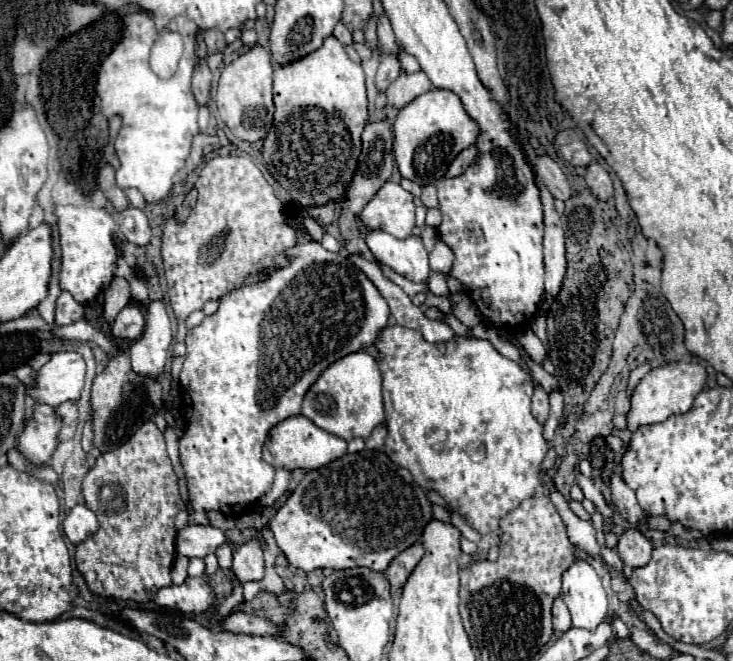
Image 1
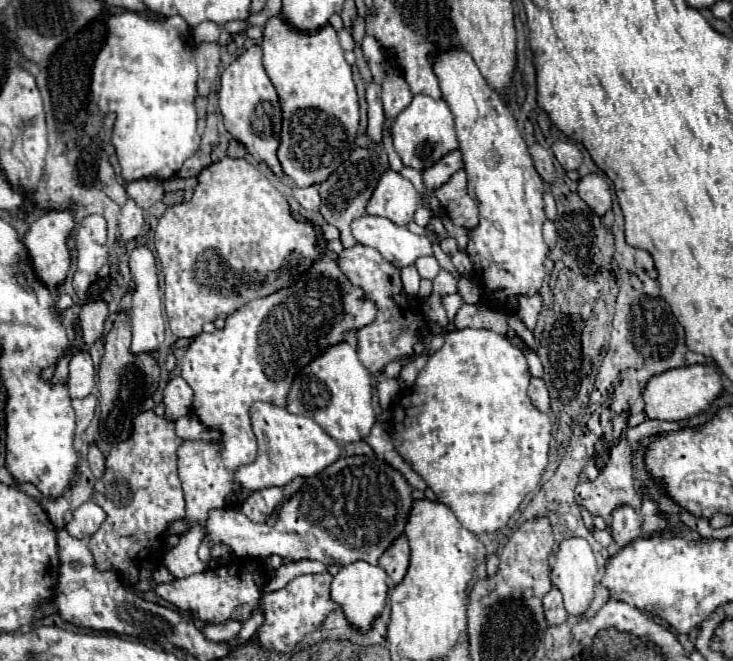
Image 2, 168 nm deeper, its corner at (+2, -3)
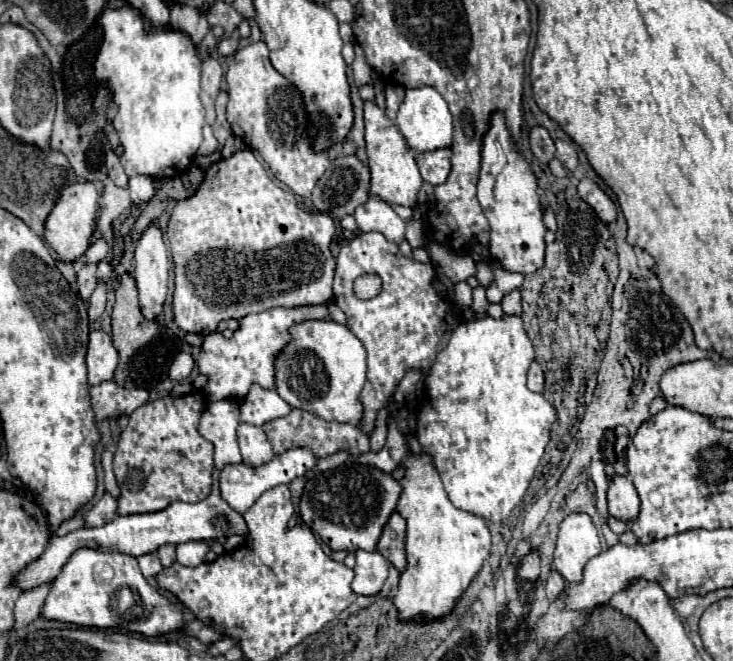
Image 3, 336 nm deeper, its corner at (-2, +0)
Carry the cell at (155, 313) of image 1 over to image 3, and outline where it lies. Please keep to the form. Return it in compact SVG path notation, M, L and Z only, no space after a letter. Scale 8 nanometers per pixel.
M153 221L143 231L135 247L133 261L135 261L133 277L137 281L143 315L147 319L159 319L167 295L169 257L167 257L167 245L163 241L163 231L157 221Z

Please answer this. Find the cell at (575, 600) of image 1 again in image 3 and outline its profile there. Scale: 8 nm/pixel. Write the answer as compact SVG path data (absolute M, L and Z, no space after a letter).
M569 513L557 533L555 569L567 583L579 583L585 563L601 553L601 541L595 523L587 513Z

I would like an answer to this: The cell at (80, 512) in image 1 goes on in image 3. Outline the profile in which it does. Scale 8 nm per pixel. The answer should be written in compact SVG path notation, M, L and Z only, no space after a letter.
M105 493L105 495L93 505L93 509L87 513L85 525L87 525L87 527L99 527L99 525L105 525L105 523L113 521L115 517L117 517L117 499L111 497L109 493Z

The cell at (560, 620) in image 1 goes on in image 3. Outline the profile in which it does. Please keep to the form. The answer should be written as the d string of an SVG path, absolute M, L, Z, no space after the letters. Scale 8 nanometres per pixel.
M551 571L549 579L547 579L547 585L545 585L545 591L547 591L547 599L553 601L557 599L565 589L565 579L557 573L557 571Z

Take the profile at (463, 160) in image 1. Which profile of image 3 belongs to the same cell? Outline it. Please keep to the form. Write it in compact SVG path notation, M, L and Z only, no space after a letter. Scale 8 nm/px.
M435 149L435 151L417 153L417 165L419 165L421 177L429 181L431 185L445 183L451 171L449 157L451 157L451 149Z

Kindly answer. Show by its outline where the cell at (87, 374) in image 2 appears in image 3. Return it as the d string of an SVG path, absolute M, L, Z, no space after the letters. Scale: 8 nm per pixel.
M91 331L89 347L87 347L87 369L89 369L89 385L99 385L103 381L113 379L117 369L119 353L111 341L111 335L105 331Z

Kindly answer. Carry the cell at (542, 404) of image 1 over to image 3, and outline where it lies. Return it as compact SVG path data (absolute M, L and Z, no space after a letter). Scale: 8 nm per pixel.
M533 361L531 367L529 367L529 373L527 373L527 385L529 385L529 389L535 391L535 393L543 393L545 381L543 381L543 371L541 371L541 367L539 367L537 361Z

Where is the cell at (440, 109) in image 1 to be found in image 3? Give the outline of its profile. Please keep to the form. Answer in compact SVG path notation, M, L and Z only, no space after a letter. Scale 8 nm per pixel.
M433 87L405 89L395 123L413 151L421 153L421 151L433 151L433 149L441 149L441 147L451 147L453 117L447 109L445 99Z

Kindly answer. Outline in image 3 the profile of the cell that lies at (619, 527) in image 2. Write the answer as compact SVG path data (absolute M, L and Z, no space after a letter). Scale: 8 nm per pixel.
M615 475L607 489L607 503L609 503L609 515L633 521L639 513L639 497L629 477Z

